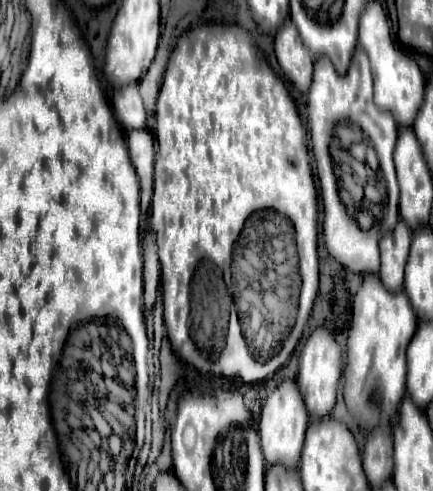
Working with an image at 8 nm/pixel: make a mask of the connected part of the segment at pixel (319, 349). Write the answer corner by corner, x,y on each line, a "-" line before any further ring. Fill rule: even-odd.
319,325
309,339
305,341
305,347
299,355
299,373
297,373
297,385
301,383
301,395
305,399
307,411
313,419
325,417
331,413
337,397
337,387
343,375
343,351
341,345
333,339
329,329
325,325

